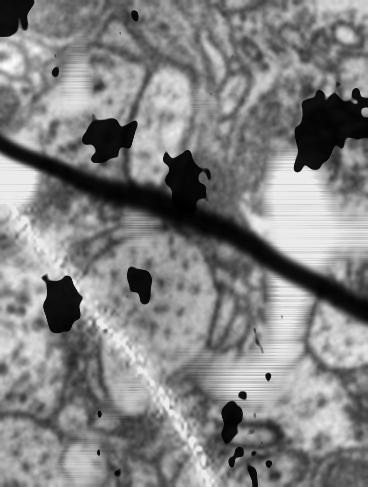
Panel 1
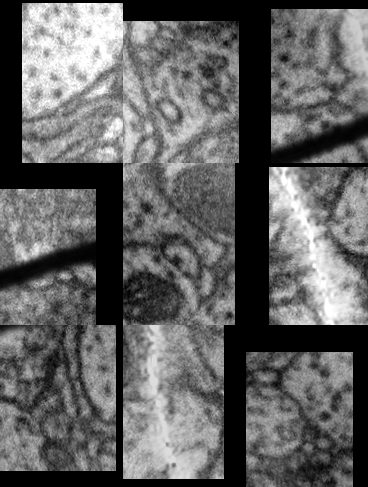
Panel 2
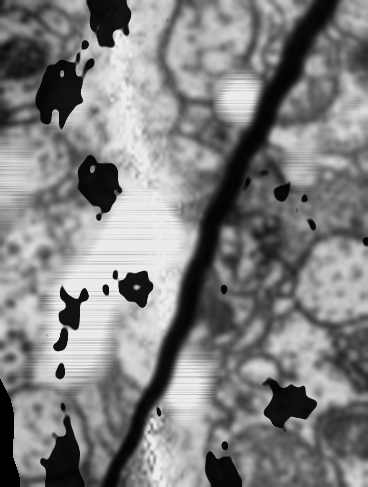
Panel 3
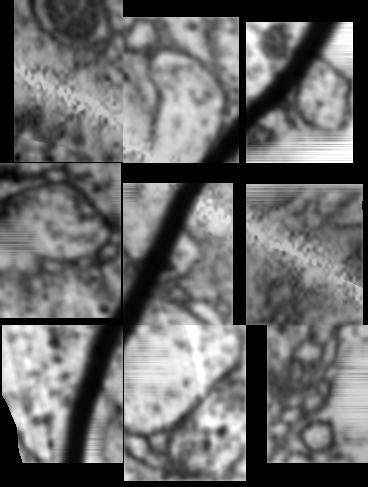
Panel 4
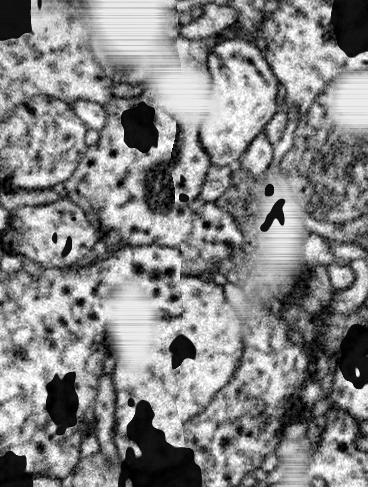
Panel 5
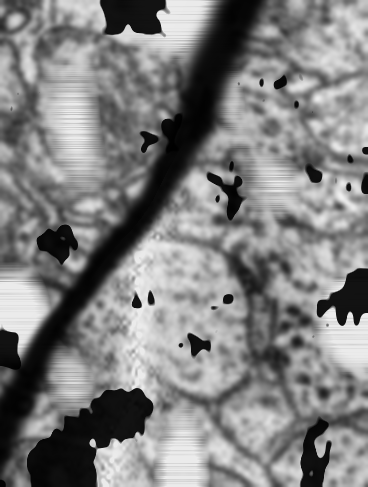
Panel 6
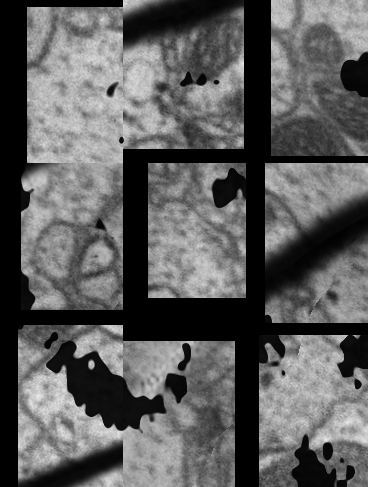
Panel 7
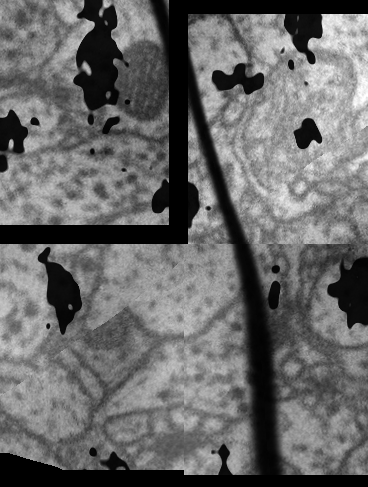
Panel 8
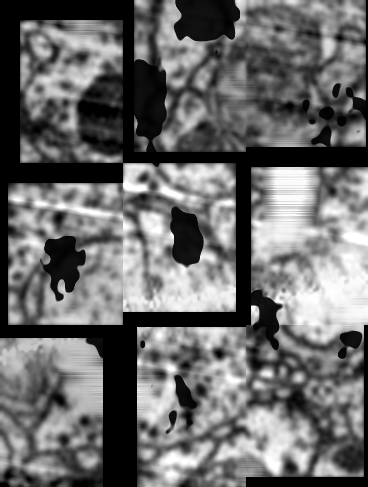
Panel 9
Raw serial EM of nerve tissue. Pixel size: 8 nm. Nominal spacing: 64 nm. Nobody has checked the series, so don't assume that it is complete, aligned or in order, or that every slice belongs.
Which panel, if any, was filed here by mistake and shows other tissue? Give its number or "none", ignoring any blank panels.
7

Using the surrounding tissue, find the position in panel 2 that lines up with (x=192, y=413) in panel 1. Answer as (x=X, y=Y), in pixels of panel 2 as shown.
(x=103, y=132)

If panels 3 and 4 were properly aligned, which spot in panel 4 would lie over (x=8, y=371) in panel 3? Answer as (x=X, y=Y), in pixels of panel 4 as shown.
(x=56, y=428)

